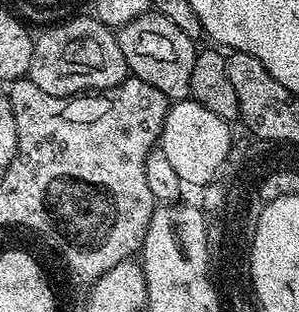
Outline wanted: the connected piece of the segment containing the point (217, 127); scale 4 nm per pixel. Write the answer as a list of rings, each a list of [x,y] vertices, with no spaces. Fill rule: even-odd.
[[[190,98],[174,101],[167,109],[159,148],[172,163],[173,170],[177,172],[179,180],[184,185],[203,188],[218,176],[224,160],[233,147],[233,134],[231,138],[230,128],[232,127],[228,121],[218,118],[213,111],[207,110]]]

